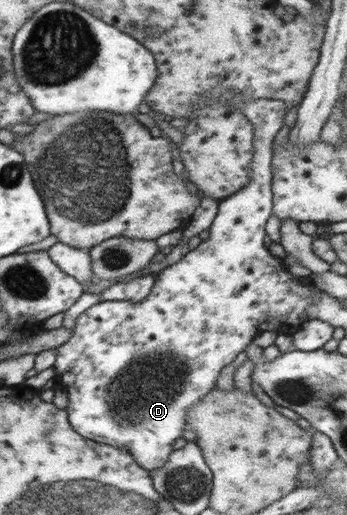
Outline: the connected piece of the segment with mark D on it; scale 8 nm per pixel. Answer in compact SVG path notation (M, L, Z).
M233 89L220 92L218 99L223 106L243 106L243 114L254 126L250 183L242 187L242 191L219 201L208 239L189 250L180 261L156 273L154 285L142 301L101 301L79 315L70 339L57 347L53 365L70 397L65 411L74 431L98 443L122 447L142 469L151 473L164 467L174 441L188 429L188 409L215 390L222 367L266 330L292 335L309 319L307 309L313 293L318 290L310 280L293 276L284 260L272 256L264 246L264 227L273 215L272 141L284 125L285 103L280 99L245 96L241 99Z

